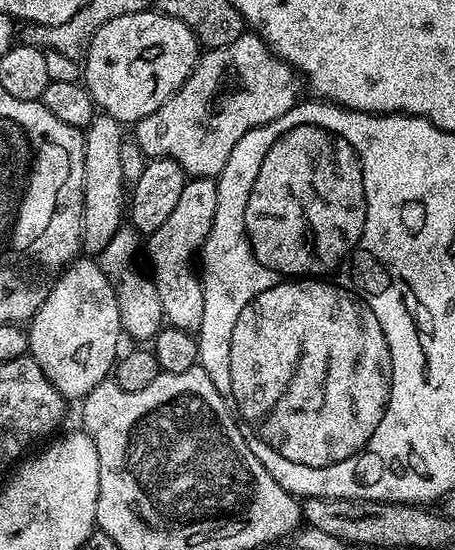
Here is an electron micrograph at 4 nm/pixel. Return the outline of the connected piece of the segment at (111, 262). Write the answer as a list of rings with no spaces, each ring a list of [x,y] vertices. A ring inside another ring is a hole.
[[[124,226],[117,230],[117,234],[113,234],[113,238],[109,238],[109,246],[105,246],[105,250],[99,253],[97,263],[115,288],[124,333],[128,337],[131,335],[135,342],[151,342],[159,329],[164,327],[163,307],[161,294],[157,294],[154,275],[148,274],[145,268],[143,273],[142,266],[135,261],[138,252],[140,255],[141,237],[138,230]]]

